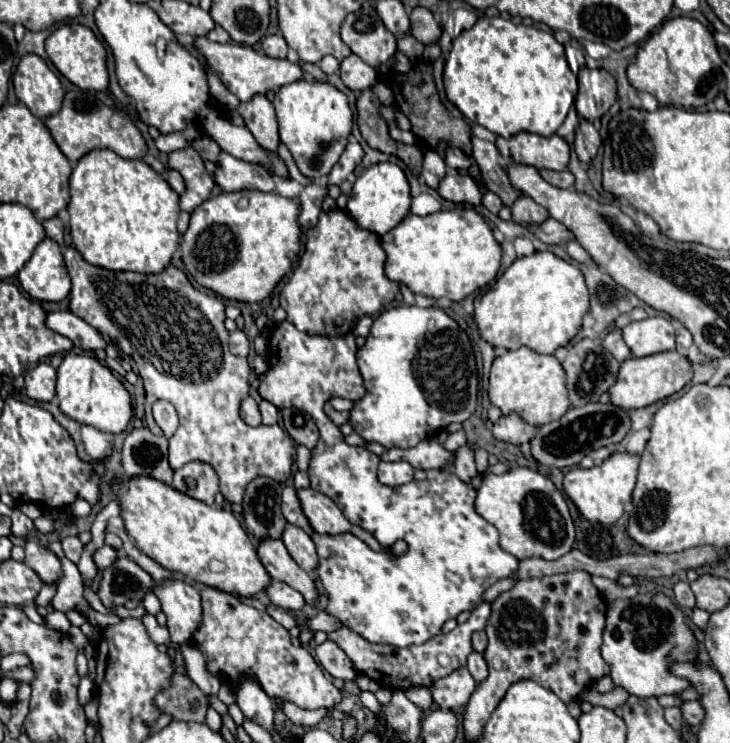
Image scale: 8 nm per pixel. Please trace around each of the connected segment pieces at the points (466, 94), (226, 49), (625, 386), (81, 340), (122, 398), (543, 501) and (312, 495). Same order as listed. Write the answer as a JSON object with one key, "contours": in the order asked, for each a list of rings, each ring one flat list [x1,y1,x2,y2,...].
{"contours":[[[480,17,472,29,462,31,452,41,452,51,444,65,444,89,448,101,454,103,466,119,504,139,520,131,550,137,556,133,568,109,574,105,578,81,577,75,568,67,564,47,552,33,540,31,532,25,514,25,502,17]],[[198,37,194,43,198,53,202,53,208,65,218,73,226,89,234,93,240,101,250,101,254,95,266,95,268,91,276,91,282,85,302,79,302,67,298,63,290,63,288,59,272,59,268,55,256,53,248,45,238,45,238,43,222,45,222,43,212,43,206,37]],[[664,351,656,355,648,355,642,359,628,359,620,365,620,373,616,375,616,385,608,389,610,403,620,409,640,409,646,405,652,405,660,399,666,399,680,391,688,381,692,379,692,367,690,361,676,351]],[[70,311,48,313,46,325,48,325,48,329,68,337,76,347,82,347,82,349,88,349,88,351,106,347,104,337,94,327,90,327,84,319,80,319,78,315,70,313]],[[66,353,58,367,56,381,56,397,60,401,60,409,70,419,100,429,104,433,122,433,132,419,132,405,126,387,112,375,112,371,100,365,90,355]],[[510,467,502,475,484,473,474,507,480,517,498,529,500,547,518,561,530,557,554,561,572,551,574,523,568,505,556,485,534,469]],[[298,489,296,495,300,497,304,515,308,517,312,529,316,533,328,533,328,535,338,535,352,531,352,525,348,519,342,515,342,511,336,507,332,499,328,499,324,493,318,493,314,489]]]}

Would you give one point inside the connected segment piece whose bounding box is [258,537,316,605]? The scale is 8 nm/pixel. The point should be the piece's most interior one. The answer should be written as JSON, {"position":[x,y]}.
{"position":[280,566]}

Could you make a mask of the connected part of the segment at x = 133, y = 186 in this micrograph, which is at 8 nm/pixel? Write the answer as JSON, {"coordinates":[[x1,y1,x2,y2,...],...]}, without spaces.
{"coordinates":[[94,149,76,163,70,175,68,213,74,247,88,263,104,269,160,273,170,263,178,245,178,193,174,193,162,175,158,175,142,159,124,159,110,149]]}

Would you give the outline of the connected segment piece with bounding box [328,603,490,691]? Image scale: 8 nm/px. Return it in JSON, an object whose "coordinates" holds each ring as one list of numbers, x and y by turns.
{"coordinates":[[480,603,476,609,472,609,472,615,466,623,458,625,456,629,452,629,450,633,442,633,436,635,432,639,428,639,422,645,410,645,410,647,392,647,392,645,374,645,368,643,366,639,362,639,360,635,356,635,352,629,348,627,340,627,332,633,328,633,328,639,334,641,352,661,354,669,360,675,370,677,372,681,376,681,382,689,388,691,398,691,398,689,410,689,410,687,432,687,438,679,450,675,452,671,456,671,458,667,466,665,466,657,472,653,472,645,470,645,470,635,474,631,484,629,486,621,490,615,490,603]]}

